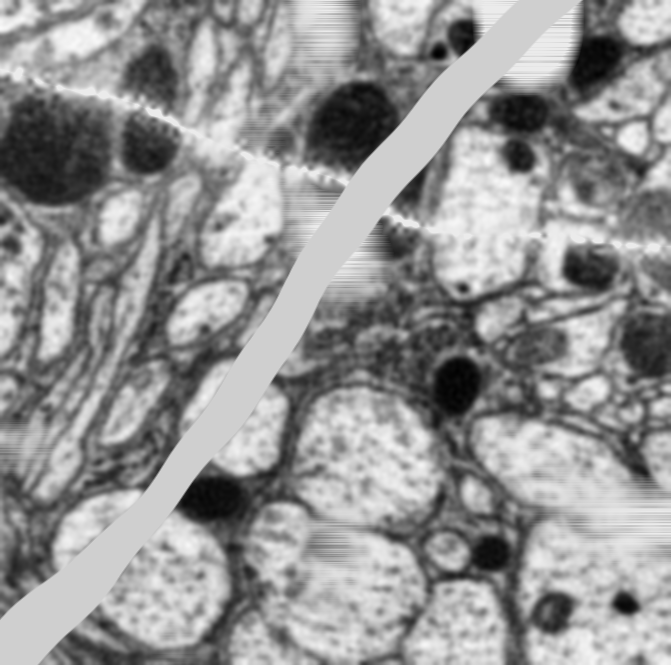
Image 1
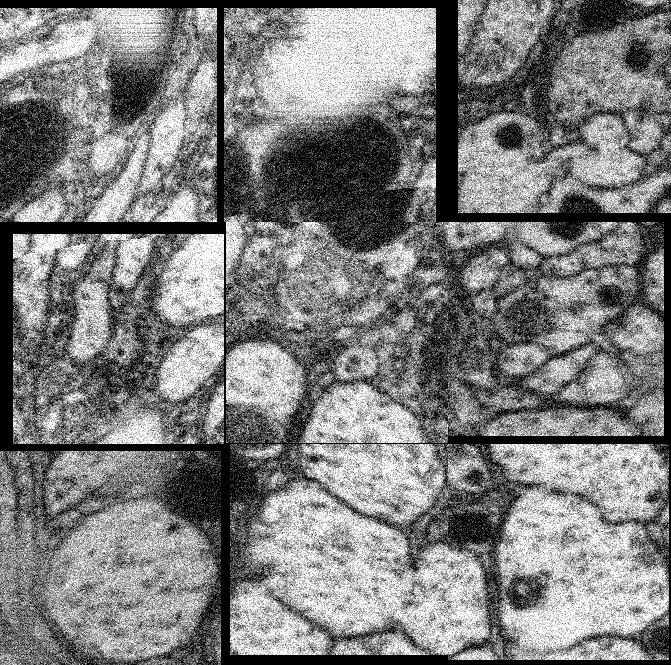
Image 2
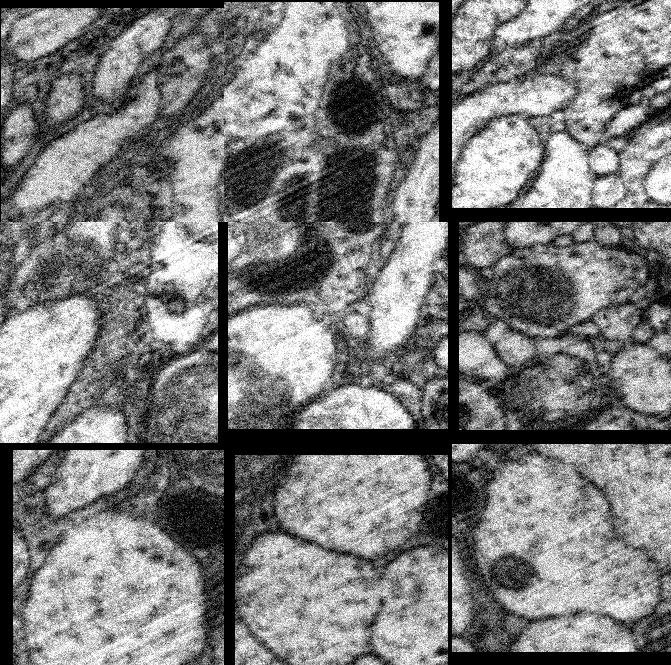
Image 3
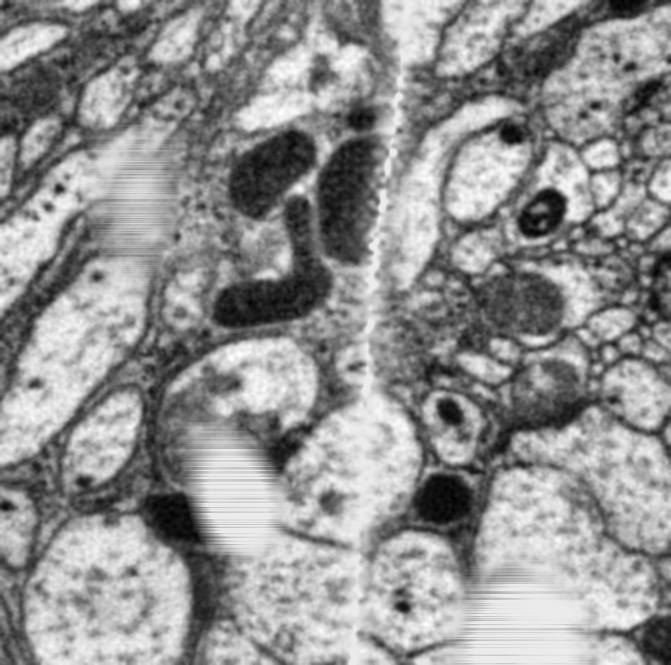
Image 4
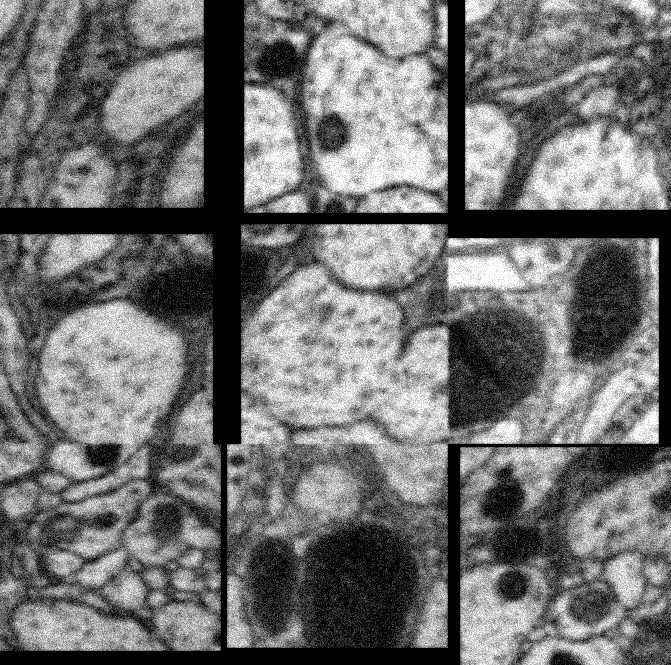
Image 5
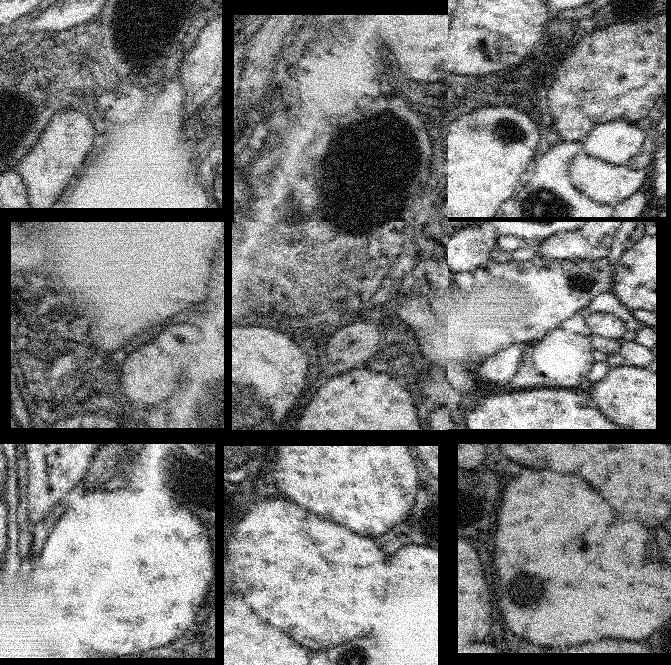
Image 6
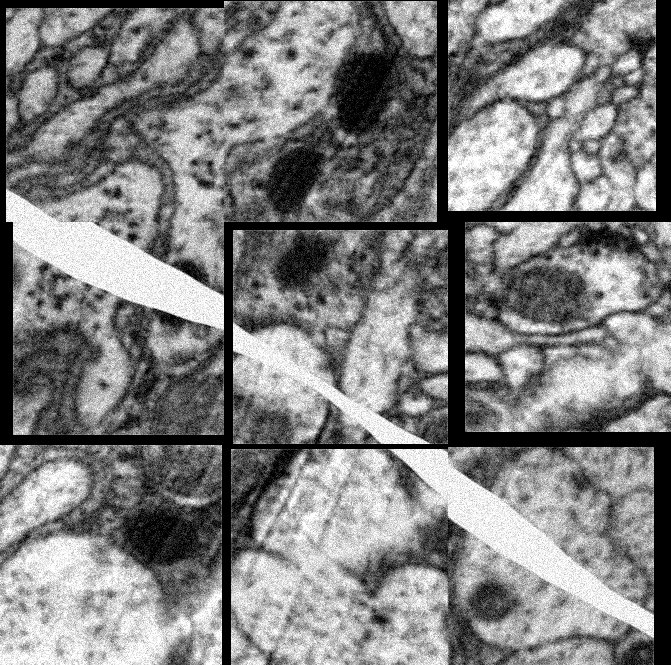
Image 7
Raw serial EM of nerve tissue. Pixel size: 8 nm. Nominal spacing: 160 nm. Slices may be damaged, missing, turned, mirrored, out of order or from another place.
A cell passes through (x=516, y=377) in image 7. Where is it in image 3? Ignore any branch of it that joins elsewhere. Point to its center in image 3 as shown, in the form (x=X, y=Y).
(x=517, y=350)

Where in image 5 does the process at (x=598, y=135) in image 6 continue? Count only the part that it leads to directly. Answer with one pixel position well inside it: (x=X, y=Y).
(x=625, y=573)

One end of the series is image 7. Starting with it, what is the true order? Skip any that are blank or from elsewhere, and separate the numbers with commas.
7, 3, 4, 6, 2, 5, 1

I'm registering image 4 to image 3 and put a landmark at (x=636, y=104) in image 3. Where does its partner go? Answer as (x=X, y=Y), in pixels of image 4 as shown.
(x=633, y=108)

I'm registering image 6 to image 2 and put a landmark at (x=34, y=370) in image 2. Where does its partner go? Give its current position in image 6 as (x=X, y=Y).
(x=22, y=332)

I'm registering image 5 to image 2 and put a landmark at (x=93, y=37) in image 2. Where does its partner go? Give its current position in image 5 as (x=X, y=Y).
(x=545, y=270)

